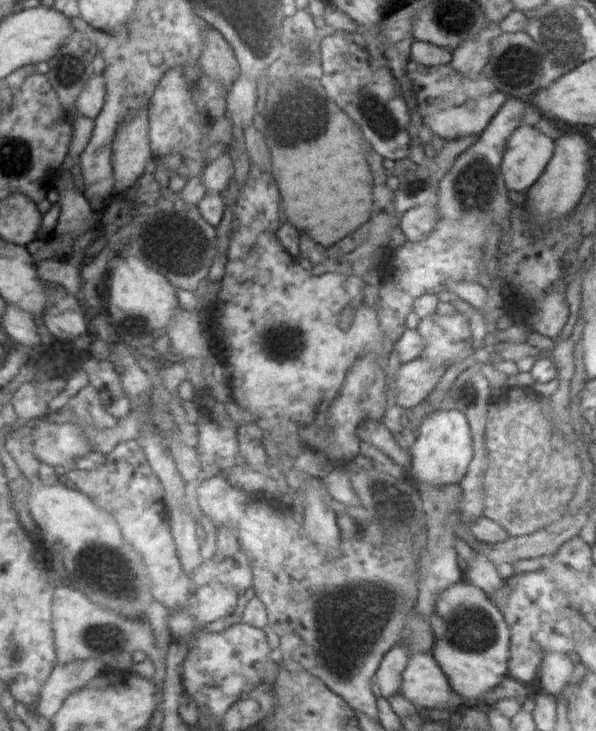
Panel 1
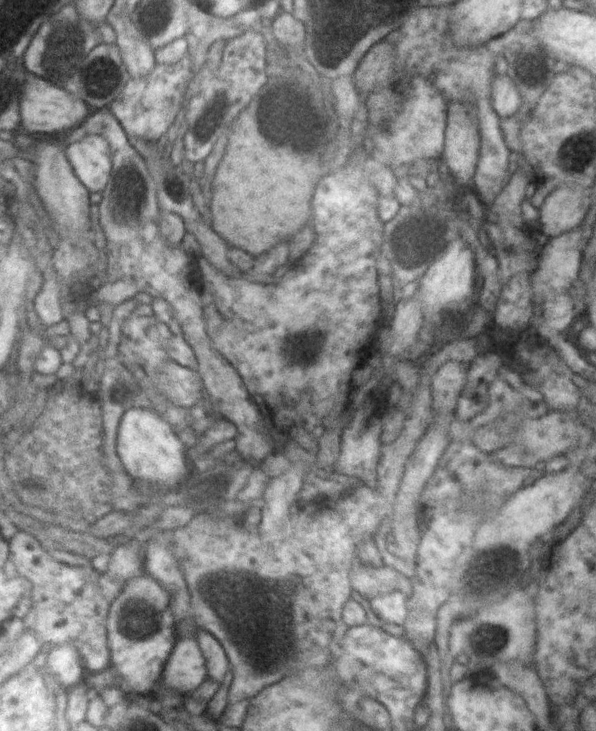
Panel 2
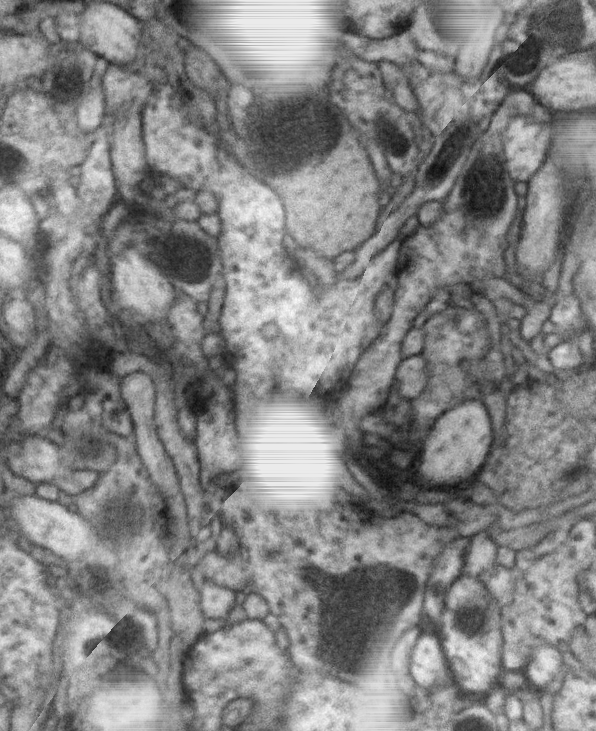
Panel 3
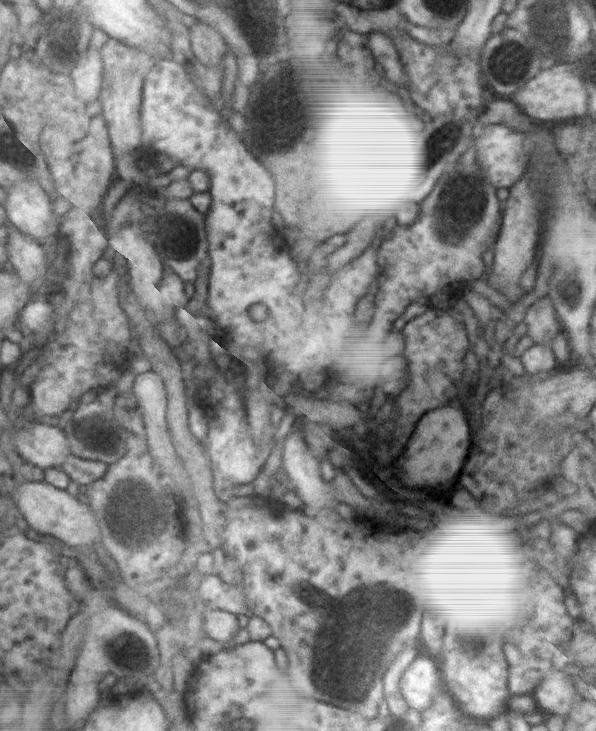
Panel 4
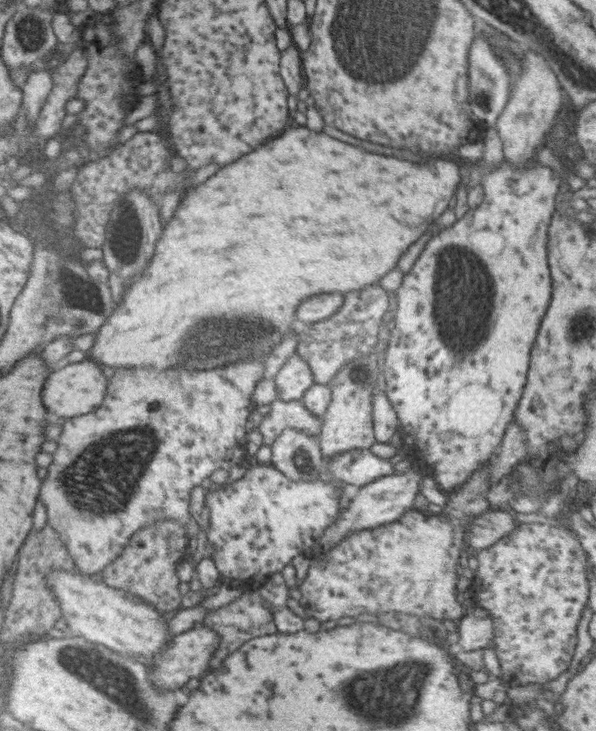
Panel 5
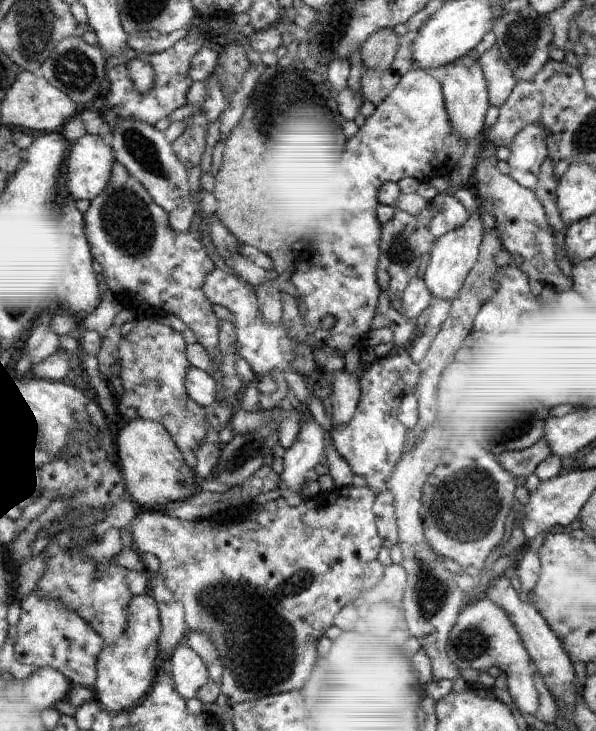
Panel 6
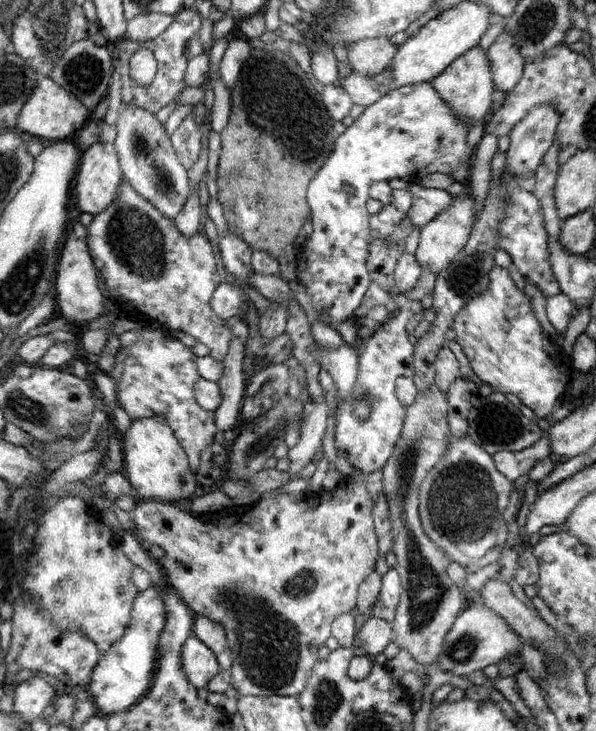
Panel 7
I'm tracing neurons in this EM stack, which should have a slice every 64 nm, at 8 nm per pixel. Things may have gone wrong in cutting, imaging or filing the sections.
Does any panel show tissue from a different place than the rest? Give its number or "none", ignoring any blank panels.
5

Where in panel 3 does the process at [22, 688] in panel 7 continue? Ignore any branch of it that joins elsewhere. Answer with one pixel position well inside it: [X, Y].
[544, 666]

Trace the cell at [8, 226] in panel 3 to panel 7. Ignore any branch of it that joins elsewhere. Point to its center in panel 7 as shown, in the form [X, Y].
[579, 180]

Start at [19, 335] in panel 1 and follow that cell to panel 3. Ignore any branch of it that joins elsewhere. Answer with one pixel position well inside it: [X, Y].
[19, 314]

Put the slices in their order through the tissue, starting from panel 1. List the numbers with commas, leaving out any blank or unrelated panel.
1, 2, 3, 4, 6, 7

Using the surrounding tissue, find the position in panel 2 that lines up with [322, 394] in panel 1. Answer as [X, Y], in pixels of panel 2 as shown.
[265, 399]

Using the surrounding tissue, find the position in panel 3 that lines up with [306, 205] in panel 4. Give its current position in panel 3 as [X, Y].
[316, 226]

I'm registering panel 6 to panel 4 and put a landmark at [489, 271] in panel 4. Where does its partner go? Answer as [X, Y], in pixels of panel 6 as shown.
[96, 281]

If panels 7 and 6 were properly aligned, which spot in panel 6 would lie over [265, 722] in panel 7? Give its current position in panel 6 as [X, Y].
[258, 723]

